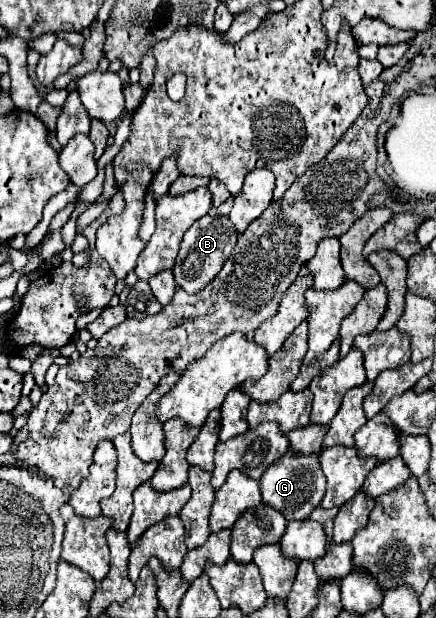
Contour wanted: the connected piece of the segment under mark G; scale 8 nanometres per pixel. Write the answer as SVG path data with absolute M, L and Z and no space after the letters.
M288 451L276 463L272 463L260 477L260 491L262 491L264 503L268 503L276 511L280 511L288 521L302 521L302 519L310 517L310 513L320 505L320 501L326 493L324 491L326 479L320 469L318 457L320 457L320 453L294 455L292 451Z

